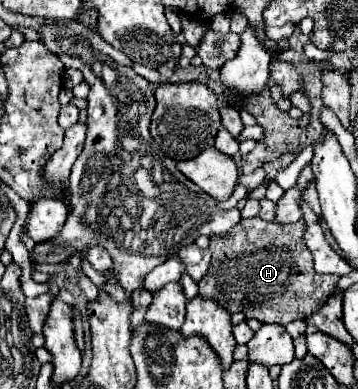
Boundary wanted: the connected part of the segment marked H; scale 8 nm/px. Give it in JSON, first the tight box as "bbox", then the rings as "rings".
{"bbox":[198,216,338,326],"rings":[[[256,216],[240,220],[230,234],[212,236],[210,270],[198,282],[200,298],[212,298],[230,314],[242,312],[246,320],[256,318],[282,326],[292,320],[304,320],[320,310],[334,292],[338,276],[314,272],[312,254],[302,238],[304,226],[304,220],[282,226],[278,222],[264,222]]]}

